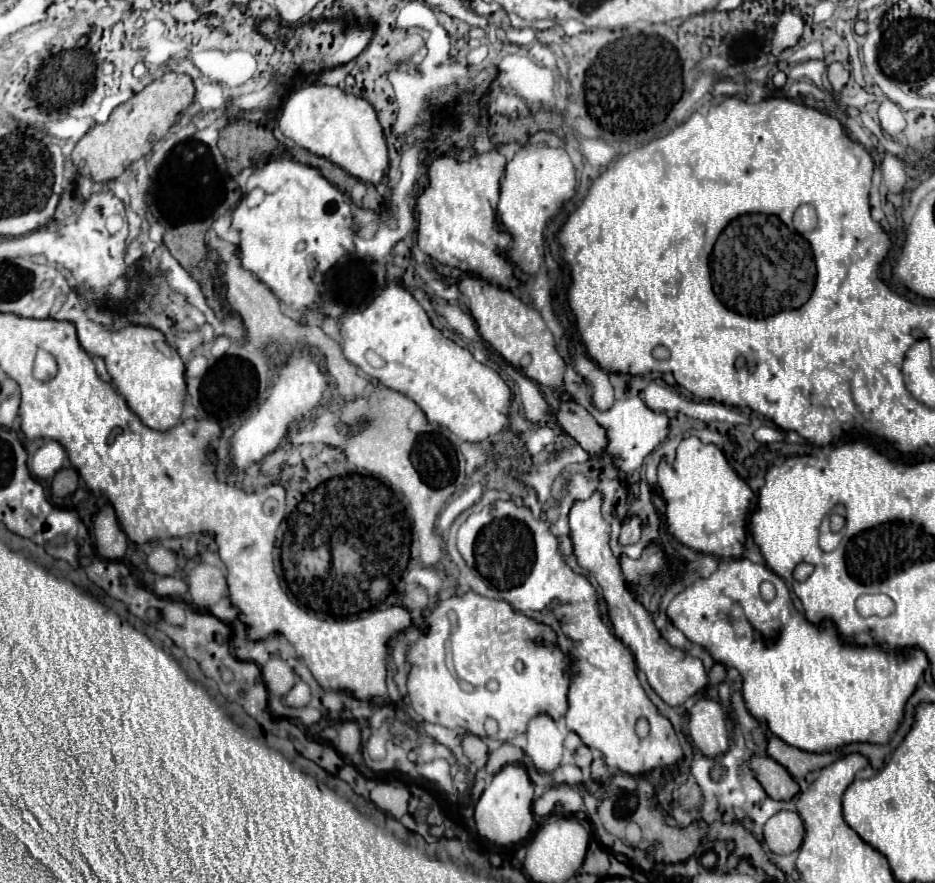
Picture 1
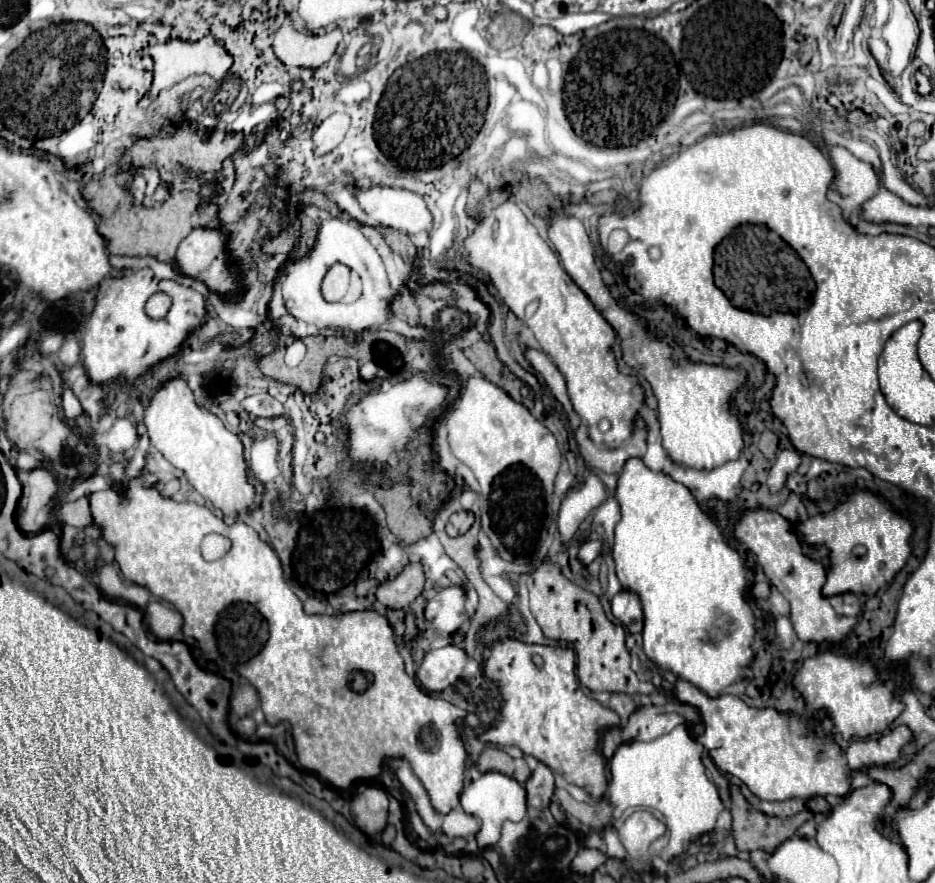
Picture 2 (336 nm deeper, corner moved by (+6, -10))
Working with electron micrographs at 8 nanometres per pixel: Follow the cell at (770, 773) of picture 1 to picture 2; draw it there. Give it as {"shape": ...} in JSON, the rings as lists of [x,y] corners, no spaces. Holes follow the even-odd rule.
{"shape":[[[820,796],[810,798],[810,800],[806,802],[806,808],[808,808],[810,812],[814,812],[814,814],[828,814],[828,812],[830,812],[828,802],[826,802],[824,798],[820,798]]]}

